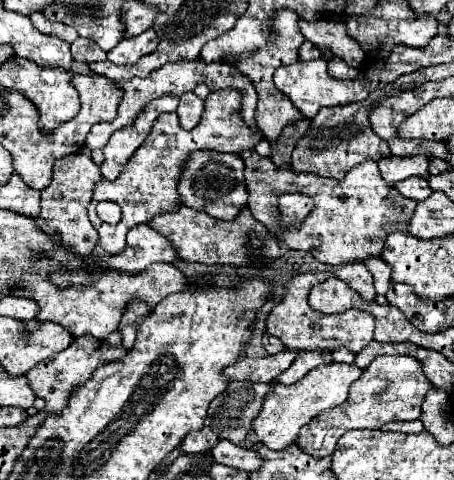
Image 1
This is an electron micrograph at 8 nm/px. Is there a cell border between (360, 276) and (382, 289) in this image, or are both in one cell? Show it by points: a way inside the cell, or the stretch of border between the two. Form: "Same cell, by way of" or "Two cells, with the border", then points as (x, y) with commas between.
Two cells, with the border (364, 265), (368, 268), (368, 271), (372, 273), (372, 277), (374, 278), (374, 287), (377, 295)

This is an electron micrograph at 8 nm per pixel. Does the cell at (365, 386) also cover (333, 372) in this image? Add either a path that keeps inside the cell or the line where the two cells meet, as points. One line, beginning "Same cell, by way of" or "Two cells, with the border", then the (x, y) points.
Two cells, with the border (311, 422), (324, 411), (341, 406), (349, 397), (352, 383), (362, 376), (363, 370)

